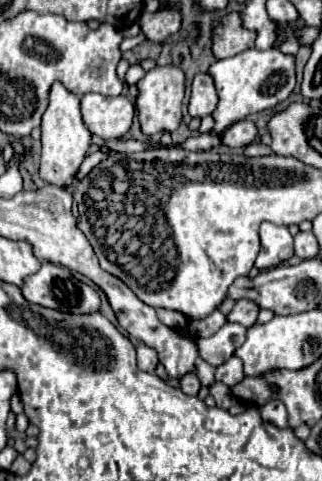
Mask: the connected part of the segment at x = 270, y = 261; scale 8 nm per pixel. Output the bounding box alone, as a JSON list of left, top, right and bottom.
[255,223,293,271]

